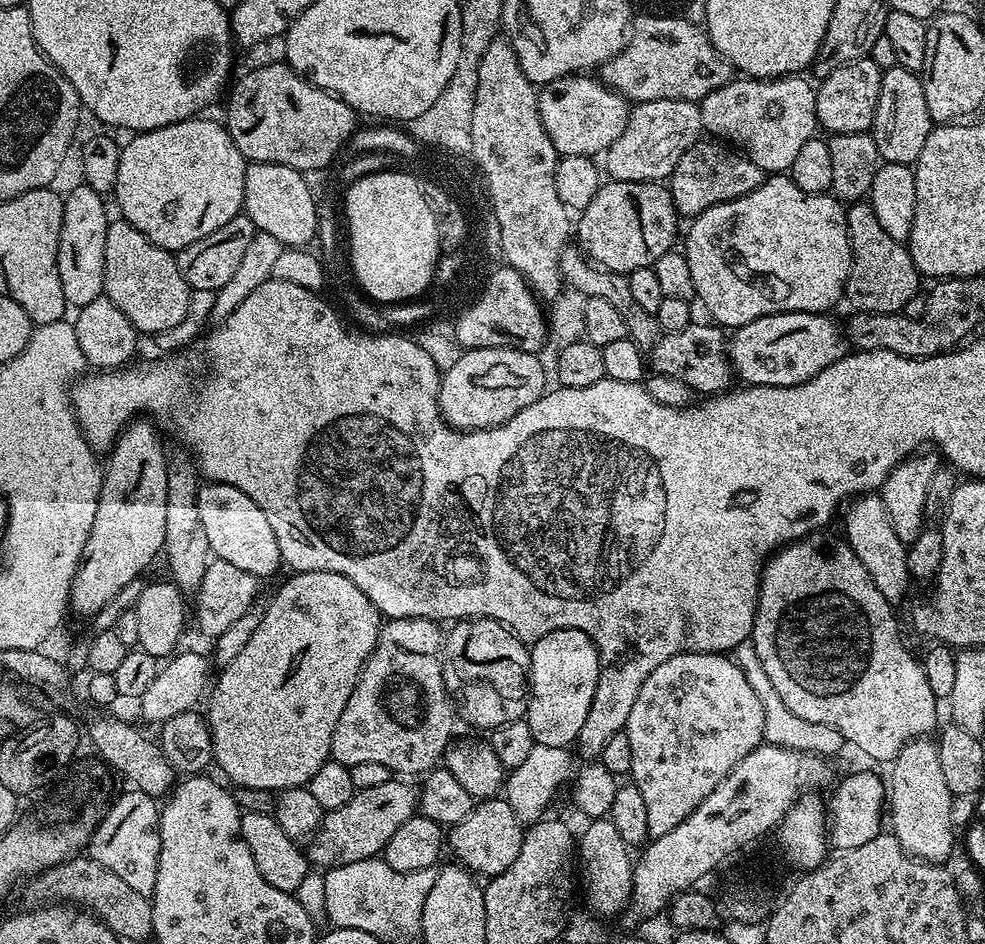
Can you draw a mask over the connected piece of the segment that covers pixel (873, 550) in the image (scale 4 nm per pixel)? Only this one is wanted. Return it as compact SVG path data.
M865 493L855 497L845 509L844 533L845 543L848 543L855 556L866 572L870 574L882 596L890 601L893 606L899 605L899 601L905 596L911 576L907 568L907 545L903 544L898 534L894 532L894 526L887 517L886 506L883 505L877 493Z

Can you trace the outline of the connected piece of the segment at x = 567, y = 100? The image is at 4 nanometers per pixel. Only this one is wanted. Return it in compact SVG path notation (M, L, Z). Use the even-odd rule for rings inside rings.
M569 74L563 76L554 82L543 85L539 89L538 95L542 126L546 126L546 134L550 138L550 142L554 142L556 151L560 156L599 157L607 152L609 146L618 139L618 134L622 134L622 130L626 130L626 122L630 111L629 101L612 88L607 88L595 75Z

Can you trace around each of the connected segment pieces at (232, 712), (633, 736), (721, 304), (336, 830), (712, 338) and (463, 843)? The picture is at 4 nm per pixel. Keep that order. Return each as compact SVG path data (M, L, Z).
M298 572L289 577L273 594L268 609L263 609L258 630L238 658L219 669L220 677L215 677L206 700L215 767L220 767L236 788L266 790L269 794L305 787L331 757L334 726L338 726L338 718L354 694L356 679L378 642L382 623L374 602L342 574Z
M722 652L674 654L674 658L666 658L666 662L662 662L662 666L654 666L654 670L650 670L646 680L642 682L642 688L638 690L638 698L634 698L634 706L630 706L630 718L626 718L624 733L626 738L630 738L630 762L632 763L630 780L631 783L638 786L638 791L642 793L642 799L646 801L646 826L649 837L655 838L674 830L674 826L678 826L678 822L686 822L686 818L690 818L690 814L694 814L694 810L698 810L698 806L706 798L706 794L710 794L710 790L714 790L714 786L718 786L718 782L722 782L722 778L726 778L726 774L730 774L730 770L734 770L734 766L738 766L738 762L742 762L742 758L746 758L746 754L750 754L765 743L762 702L758 700L758 695L754 694L754 689L747 682L743 670L731 655Z
M772 174L750 194L710 206L688 228L682 251L690 262L695 299L704 303L711 319L728 330L740 328L754 318L779 312L827 313L844 296L852 265L845 205L831 194L815 196L798 190L791 178Z
M393 778L382 782L382 786L374 786L371 790L356 791L350 802L346 802L346 806L325 811L319 828L311 837L312 845L307 845L306 855L320 870L379 857L386 842L390 842L391 836L398 830L398 826L417 815L417 812L418 788L407 779Z
M693 322L686 326L686 330L665 332L650 349L651 371L653 368L658 375L669 376L670 379L701 392L699 395L704 398L729 391L733 387L732 380L734 381L725 333L715 323L707 323Z
M481 799L462 822L447 829L446 844L457 856L453 857L469 872L480 878L491 878L502 874L502 870L510 870L514 858L518 858L518 850L522 850L525 831L525 825L516 817L507 799Z

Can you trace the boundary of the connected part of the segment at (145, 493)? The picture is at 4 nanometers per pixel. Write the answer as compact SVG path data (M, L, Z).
M133 418L124 425L124 431L116 438L116 443L110 449L108 464L103 465L104 477L102 478L102 486L100 487L100 497L98 498L98 511L94 513L94 526L90 526L90 536L86 538L86 546L80 555L81 561L76 571L76 577L72 583L72 589L68 592L68 603L71 611L77 612L80 616L95 617L96 612L102 609L104 603L110 602L118 594L124 586L130 585L130 582L141 579L143 572L155 562L164 551L164 539L166 538L166 482L168 481L168 462L169 457L164 456L164 444L160 441L160 436L156 433L157 425L148 418Z

